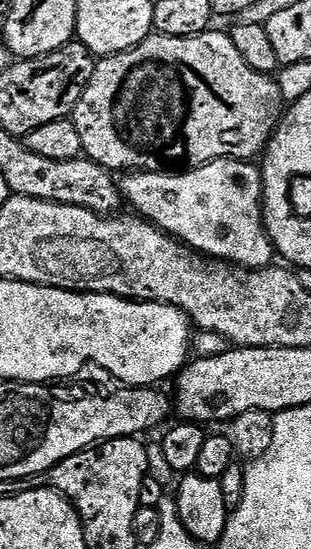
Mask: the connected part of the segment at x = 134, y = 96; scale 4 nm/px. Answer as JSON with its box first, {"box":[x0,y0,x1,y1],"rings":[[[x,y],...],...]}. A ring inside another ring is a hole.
{"box":[72,29,284,173],"rings":[[[211,29],[192,37],[151,33],[140,45],[99,58],[92,81],[72,116],[85,158],[111,173],[185,171],[217,159],[253,160],[266,150],[284,114],[277,82],[261,75],[236,49],[225,30]]]}

